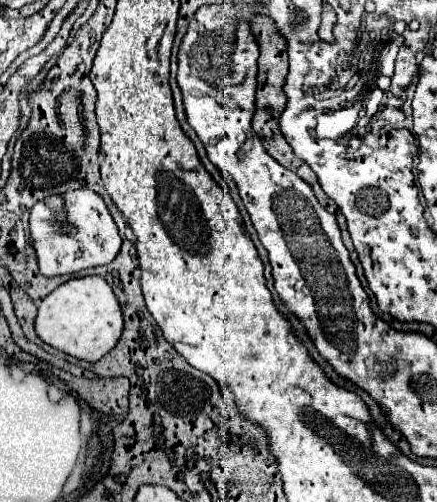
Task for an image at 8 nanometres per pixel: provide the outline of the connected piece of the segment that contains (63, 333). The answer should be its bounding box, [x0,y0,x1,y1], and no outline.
[35,276,123,362]

